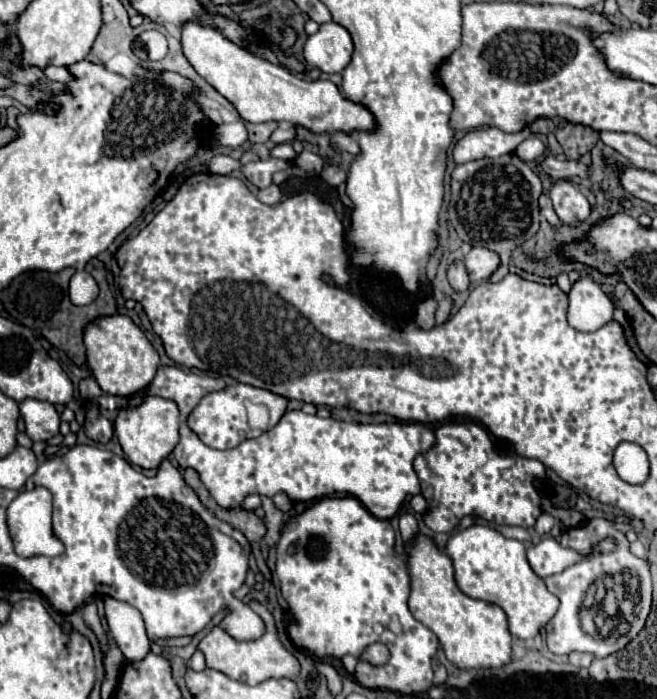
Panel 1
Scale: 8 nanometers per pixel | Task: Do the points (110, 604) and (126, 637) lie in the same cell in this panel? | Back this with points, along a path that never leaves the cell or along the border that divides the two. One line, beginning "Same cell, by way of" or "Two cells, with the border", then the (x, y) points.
Same cell, by way of (117, 621)

